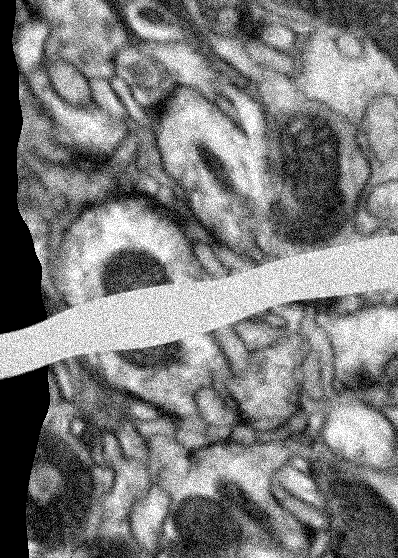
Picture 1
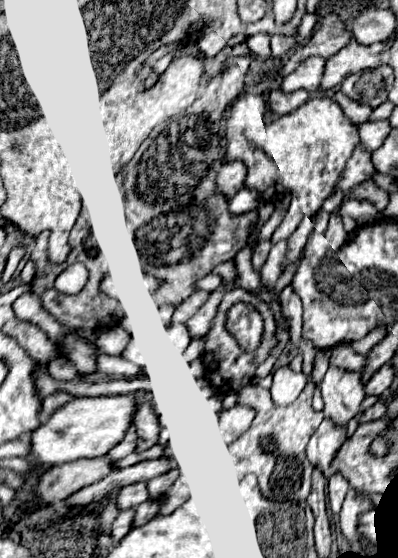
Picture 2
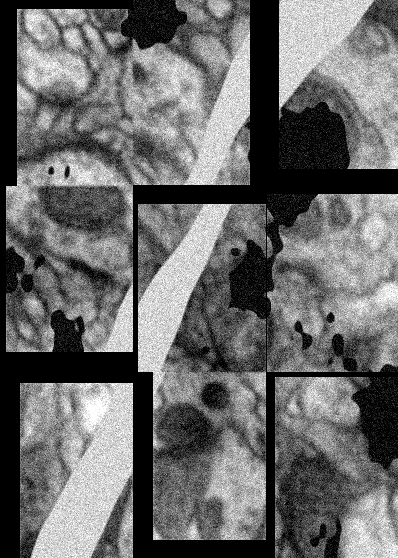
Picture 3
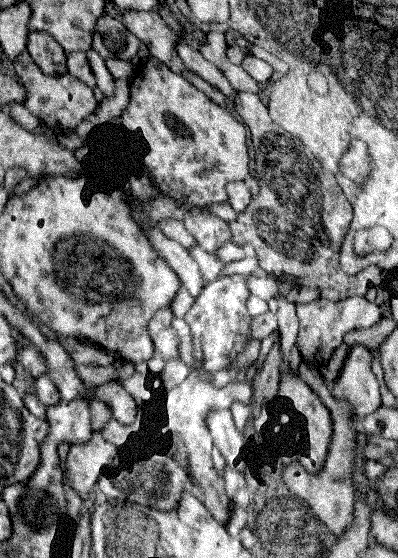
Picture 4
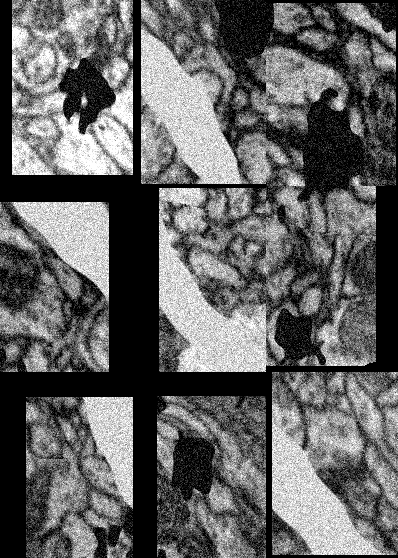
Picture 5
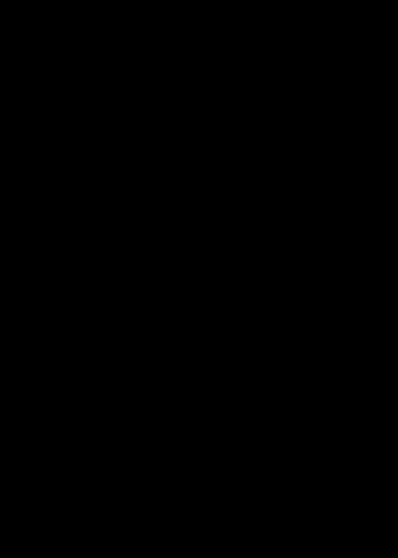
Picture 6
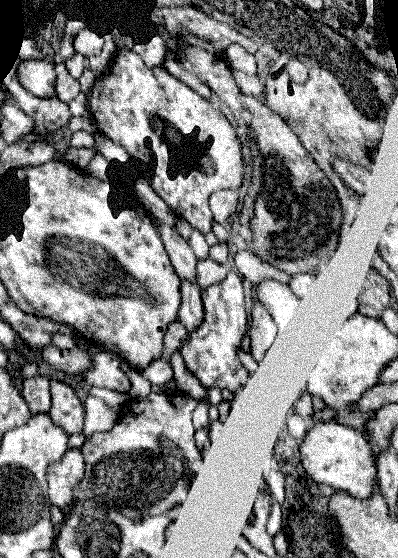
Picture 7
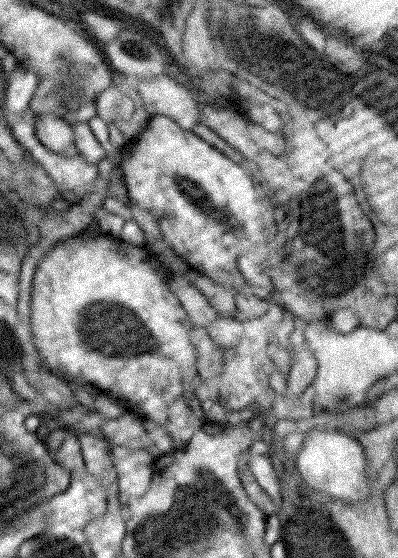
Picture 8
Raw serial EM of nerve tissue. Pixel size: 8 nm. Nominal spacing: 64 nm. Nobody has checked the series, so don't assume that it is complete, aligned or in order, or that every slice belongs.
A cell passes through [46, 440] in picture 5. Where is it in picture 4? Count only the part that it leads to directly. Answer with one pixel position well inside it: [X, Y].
[230, 442]

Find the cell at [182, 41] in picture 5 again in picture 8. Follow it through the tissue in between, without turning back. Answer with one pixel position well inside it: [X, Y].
[223, 299]

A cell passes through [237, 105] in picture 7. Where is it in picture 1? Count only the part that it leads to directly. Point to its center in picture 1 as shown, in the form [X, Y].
[233, 49]

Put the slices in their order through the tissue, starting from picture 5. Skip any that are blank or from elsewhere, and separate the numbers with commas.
5, 2, 3, 4, 1, 8, 7

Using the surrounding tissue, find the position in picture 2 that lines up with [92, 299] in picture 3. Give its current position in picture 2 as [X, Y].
[327, 376]

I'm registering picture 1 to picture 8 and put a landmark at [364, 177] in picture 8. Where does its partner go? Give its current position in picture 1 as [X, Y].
[369, 117]

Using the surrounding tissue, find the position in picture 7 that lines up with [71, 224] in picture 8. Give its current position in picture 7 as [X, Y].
[33, 155]

